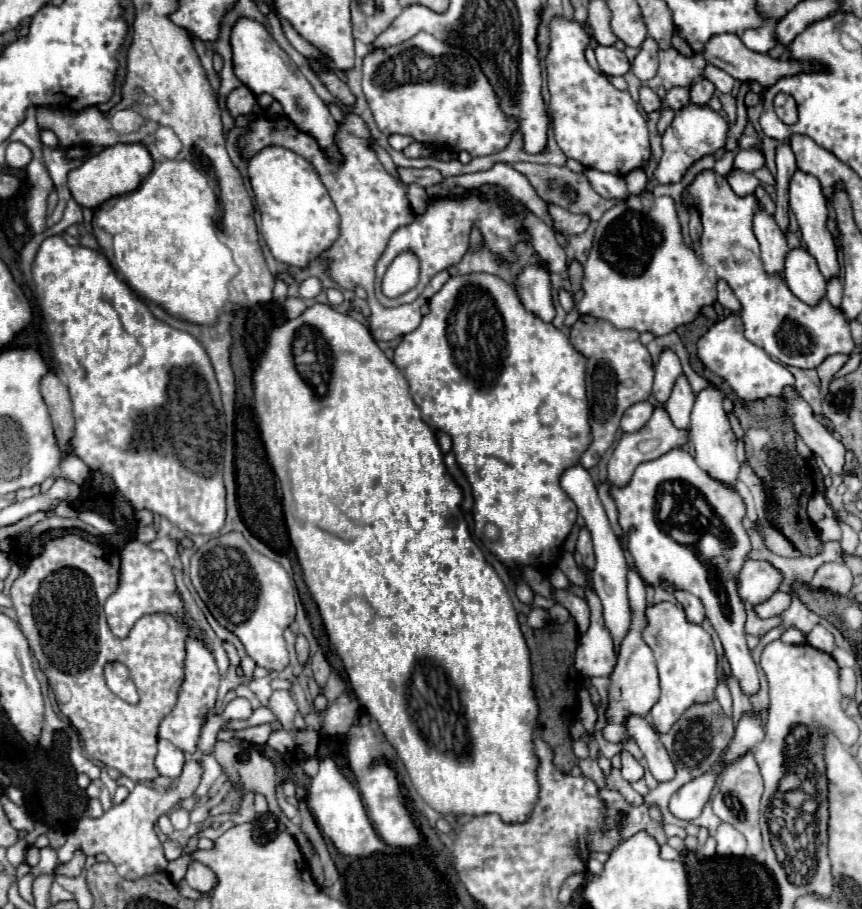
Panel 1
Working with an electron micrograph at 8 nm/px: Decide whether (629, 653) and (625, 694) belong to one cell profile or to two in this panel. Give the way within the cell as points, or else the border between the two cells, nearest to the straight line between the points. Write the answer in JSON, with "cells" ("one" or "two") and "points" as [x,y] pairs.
{"cells":"one","points":[[624,673]]}

